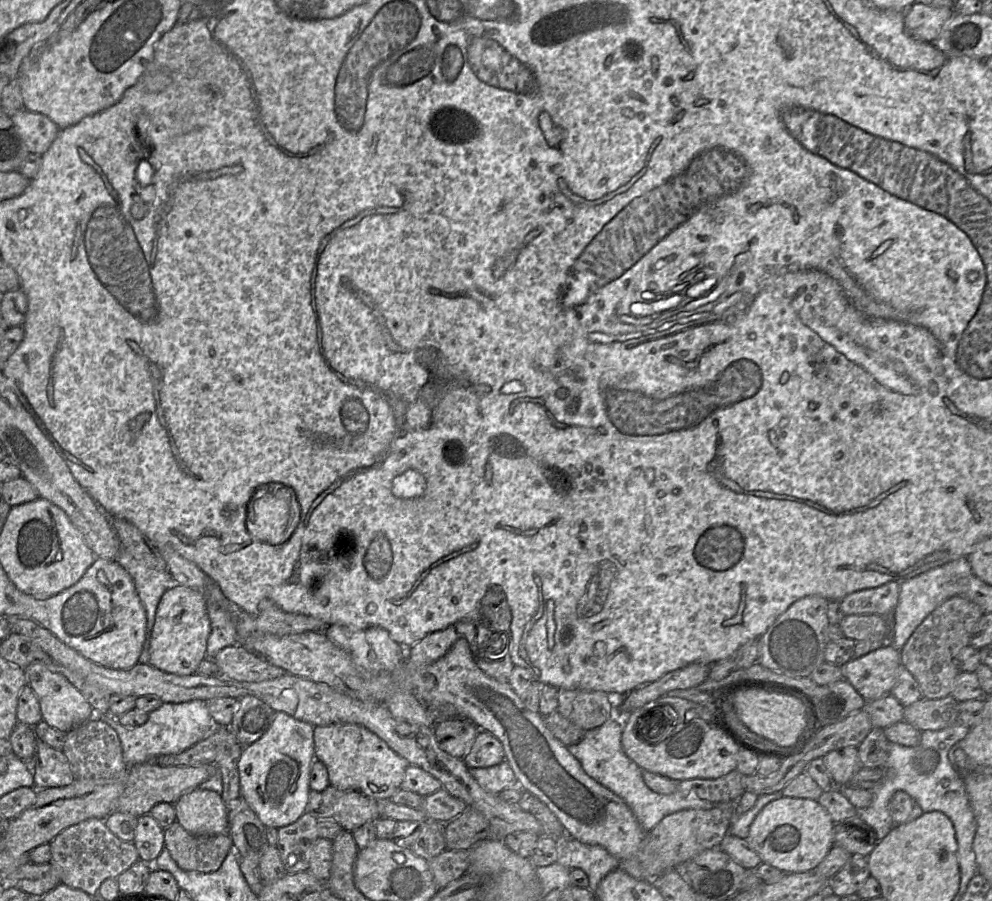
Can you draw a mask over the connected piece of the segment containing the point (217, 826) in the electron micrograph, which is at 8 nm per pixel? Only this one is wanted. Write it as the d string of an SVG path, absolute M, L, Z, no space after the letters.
M196 788L184 794L174 808L176 821L193 835L228 833L228 809L215 791Z

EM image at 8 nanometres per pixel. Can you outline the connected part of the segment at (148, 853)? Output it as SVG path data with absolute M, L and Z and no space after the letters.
M151 814L138 817L133 843L142 861L150 862L163 851L164 829Z

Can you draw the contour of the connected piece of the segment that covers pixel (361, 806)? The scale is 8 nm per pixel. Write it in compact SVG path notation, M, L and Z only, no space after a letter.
M333 786L322 791L310 790L306 812L317 819L334 820L351 832L368 821L382 817L375 798Z

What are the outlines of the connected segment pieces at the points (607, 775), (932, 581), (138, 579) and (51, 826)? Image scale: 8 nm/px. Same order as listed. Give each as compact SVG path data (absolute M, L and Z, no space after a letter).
M617 715L601 726L586 731L583 739L577 744L568 746L568 750L590 777L625 801L646 833L667 815L687 809L711 809L716 805L695 795L682 794L679 790L668 795L652 791L643 780L642 769L623 751L622 731L622 719Z
M962 557L900 583L898 604L891 614L893 627L891 644L900 651L930 613L946 600L957 595L957 580L971 575L973 571L970 562L966 557Z
M122 545L117 561L131 575L146 611L146 640L138 663L149 663L150 636L156 619L157 607L164 593L175 583L168 570L156 571L147 567L124 551Z
M128 767L109 778L75 779L68 786L38 789L34 804L9 820L3 852L12 856L27 856L31 850L50 843L70 826L90 818L105 819L115 810L115 802L123 793L127 780Z

